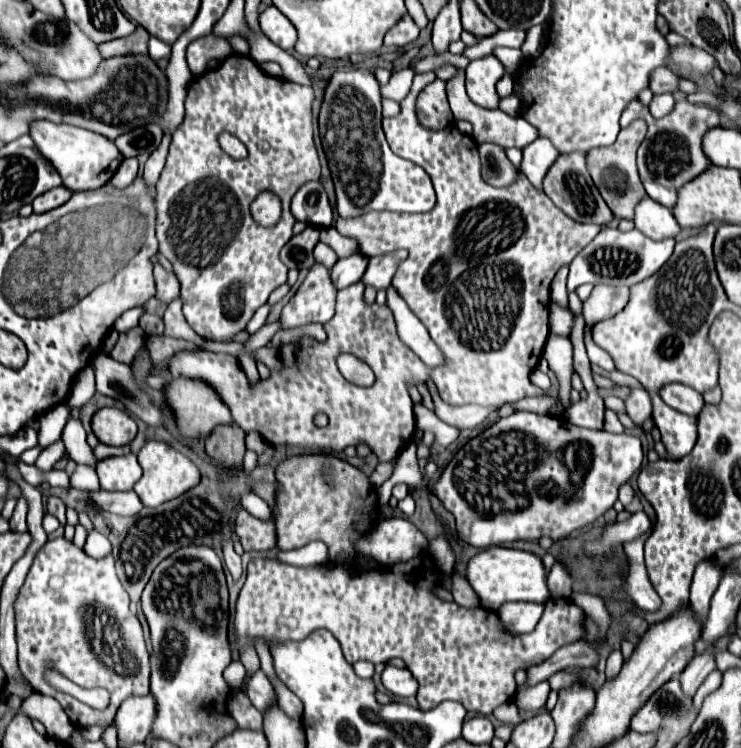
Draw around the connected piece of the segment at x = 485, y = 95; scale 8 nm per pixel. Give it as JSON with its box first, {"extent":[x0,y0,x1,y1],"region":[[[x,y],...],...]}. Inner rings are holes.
{"extent":[466,54,504,110],"region":[[[492,54],[472,60],[466,66],[466,92],[470,100],[488,110],[498,108],[500,96],[496,92],[496,82],[504,76],[504,72],[502,62]]]}

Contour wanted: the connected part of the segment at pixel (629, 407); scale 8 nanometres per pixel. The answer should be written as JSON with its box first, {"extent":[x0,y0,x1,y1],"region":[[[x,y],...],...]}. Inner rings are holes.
{"extent":[624,388,652,426],"region":[[[630,388],[628,398],[624,400],[626,414],[632,418],[636,426],[642,426],[652,416],[652,402],[644,388]]]}

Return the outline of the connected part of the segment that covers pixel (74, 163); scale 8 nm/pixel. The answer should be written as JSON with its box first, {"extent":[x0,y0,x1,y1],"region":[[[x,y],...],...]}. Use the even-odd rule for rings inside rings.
{"extent":[30,120,124,190],"region":[[[34,120],[30,122],[30,136],[44,158],[48,158],[58,174],[62,176],[62,184],[68,190],[94,190],[104,186],[114,172],[118,170],[124,156],[118,152],[114,142],[106,136],[94,134],[90,130],[70,126],[70,124],[54,124],[50,120]]]}

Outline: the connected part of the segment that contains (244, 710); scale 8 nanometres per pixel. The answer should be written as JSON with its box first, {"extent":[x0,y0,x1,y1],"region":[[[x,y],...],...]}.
{"extent":[226,692,264,730],"region":[[[232,692],[228,696],[226,708],[230,716],[236,720],[238,728],[250,728],[250,730],[262,730],[264,716],[252,706],[248,696],[244,692]]]}

